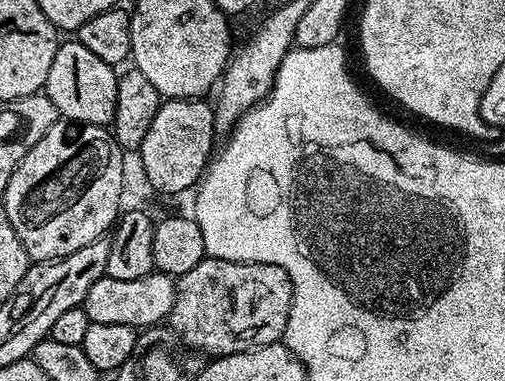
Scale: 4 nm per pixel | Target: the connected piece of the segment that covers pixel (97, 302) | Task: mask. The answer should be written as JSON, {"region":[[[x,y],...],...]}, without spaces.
{"region":[[[157,271],[140,279],[112,279],[104,276],[92,287],[80,308],[88,315],[90,322],[124,323],[135,327],[154,327],[169,318],[176,299],[175,278]]]}

